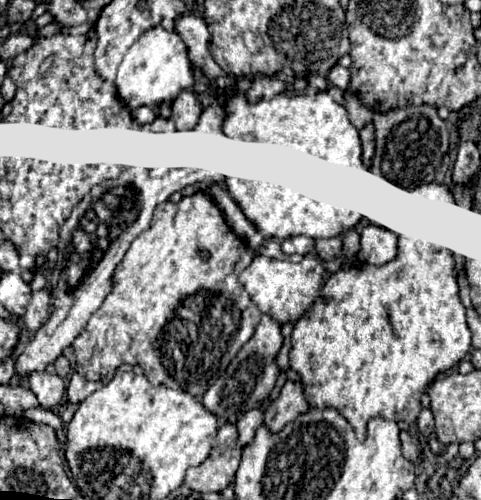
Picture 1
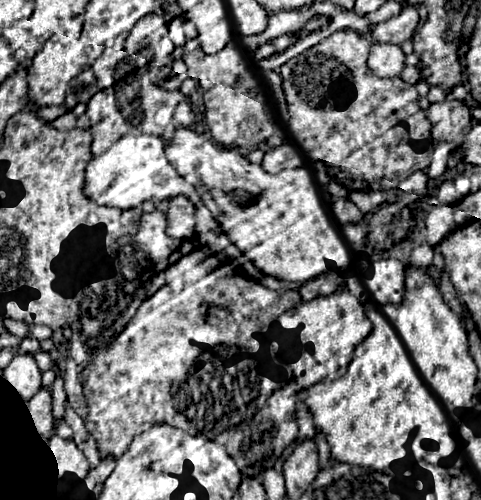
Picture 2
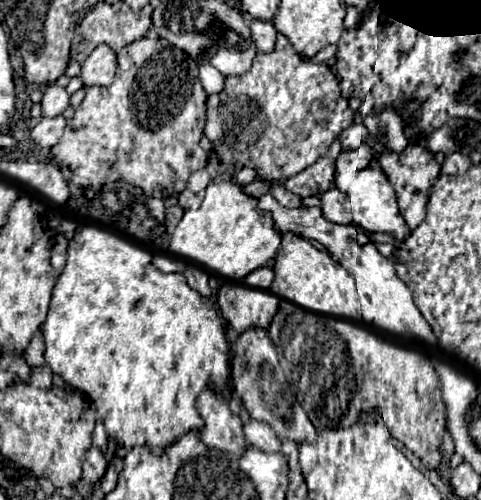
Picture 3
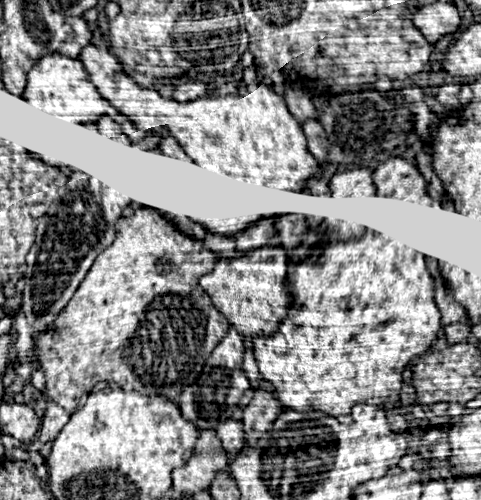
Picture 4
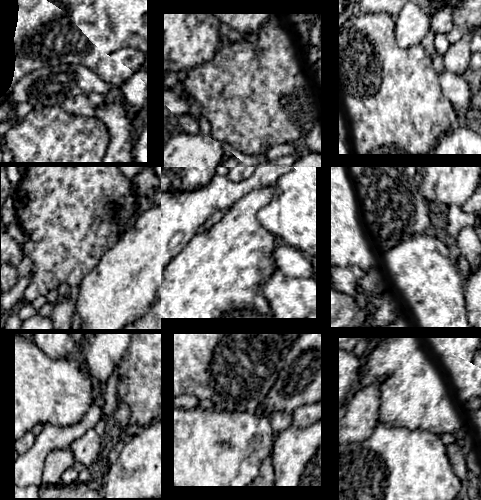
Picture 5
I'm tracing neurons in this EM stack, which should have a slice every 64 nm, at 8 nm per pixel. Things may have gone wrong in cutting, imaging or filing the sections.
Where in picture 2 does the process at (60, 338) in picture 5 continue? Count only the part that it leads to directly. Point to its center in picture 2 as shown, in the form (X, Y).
(23, 378)

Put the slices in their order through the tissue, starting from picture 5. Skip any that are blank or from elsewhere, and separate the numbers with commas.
5, 3, 1, 4, 2

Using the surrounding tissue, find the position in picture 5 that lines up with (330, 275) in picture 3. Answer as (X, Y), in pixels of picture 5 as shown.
(196, 253)

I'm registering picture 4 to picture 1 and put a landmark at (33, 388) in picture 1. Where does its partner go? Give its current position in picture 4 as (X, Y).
(9, 427)

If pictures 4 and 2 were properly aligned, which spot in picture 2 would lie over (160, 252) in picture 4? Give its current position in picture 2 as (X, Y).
(215, 299)

